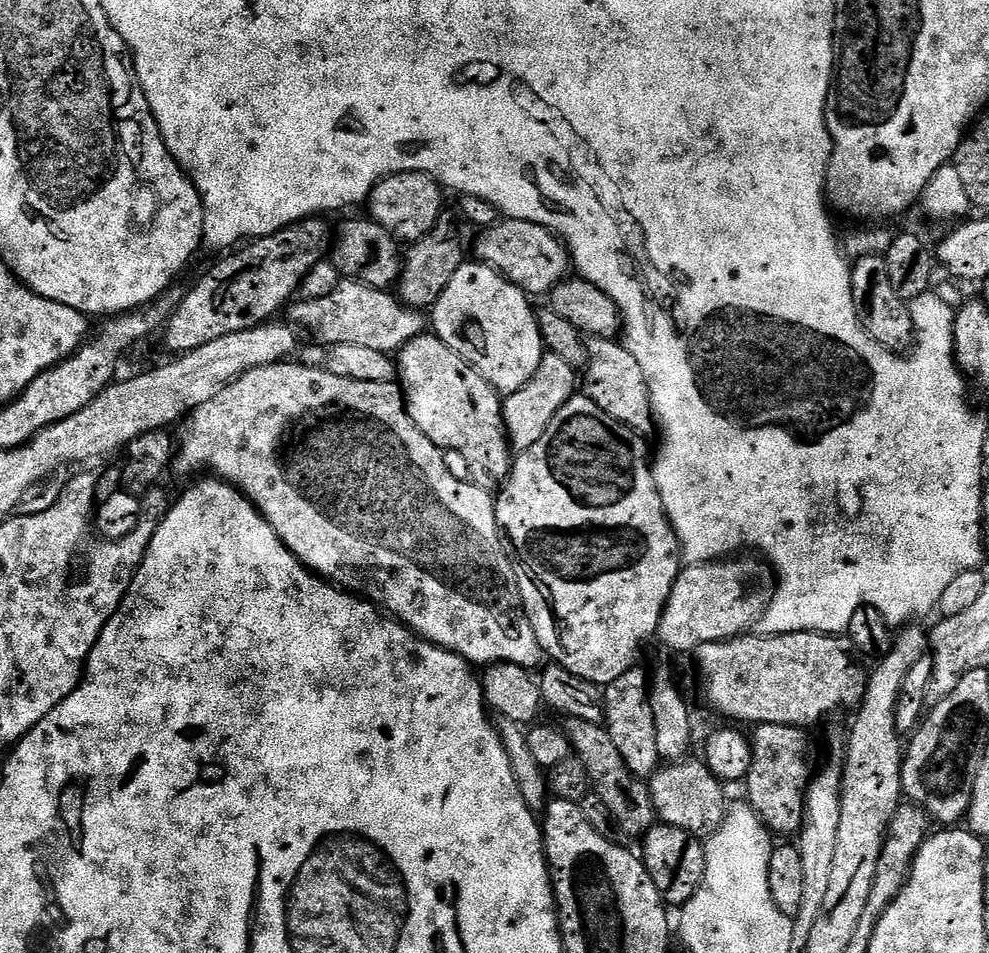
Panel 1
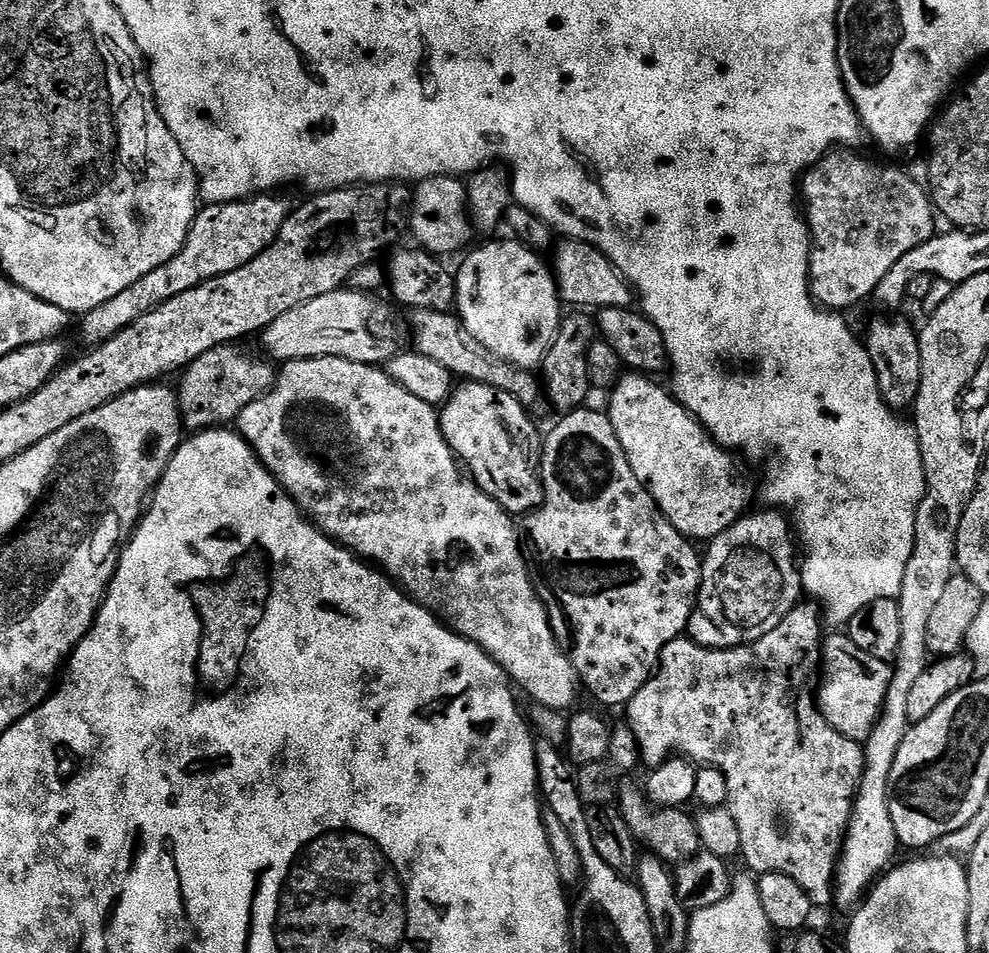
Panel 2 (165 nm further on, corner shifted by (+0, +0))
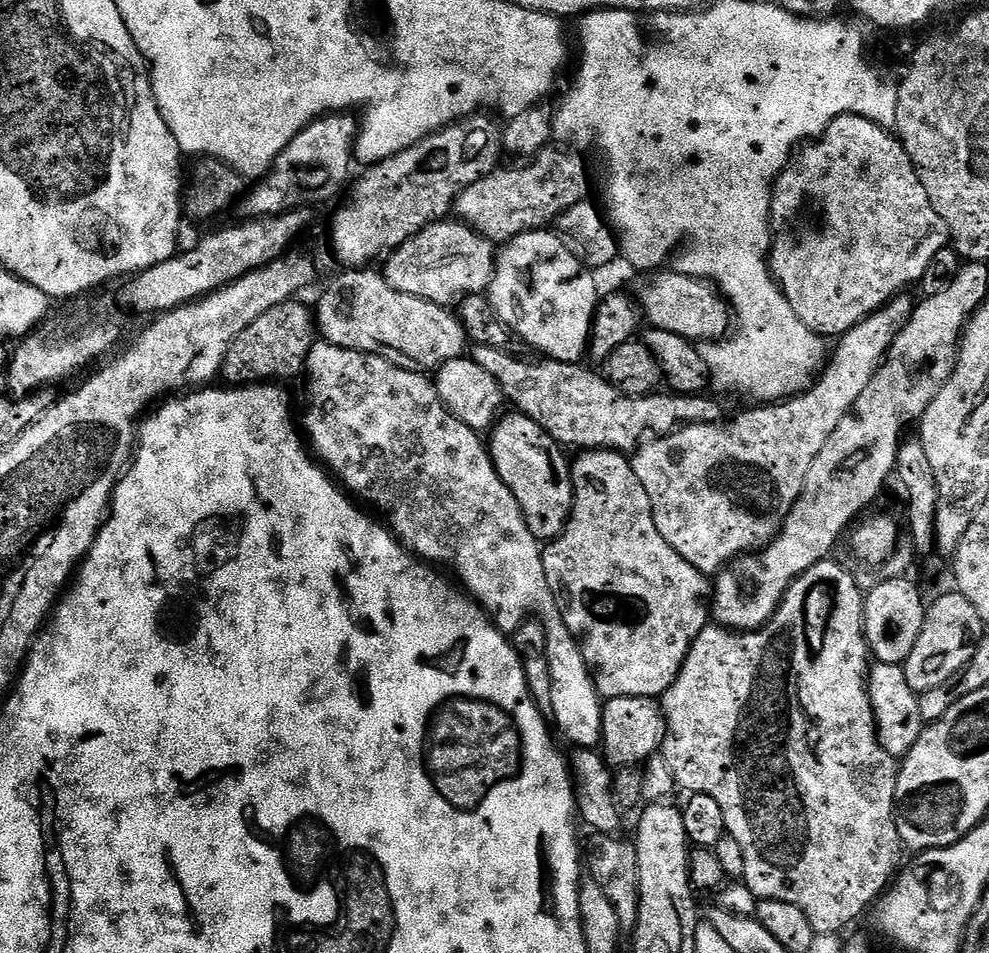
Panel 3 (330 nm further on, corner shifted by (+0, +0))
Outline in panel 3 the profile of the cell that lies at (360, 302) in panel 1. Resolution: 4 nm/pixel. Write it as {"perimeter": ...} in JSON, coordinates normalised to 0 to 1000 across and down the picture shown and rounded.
{"perimeter":[[[480,362],[476,366],[475,377],[483,380],[495,397],[506,402],[506,408],[510,411],[510,419],[521,431],[535,437],[552,455],[556,455],[567,468],[573,468],[581,472],[598,472],[600,470],[616,470],[618,474],[632,476],[642,475],[649,466],[656,462],[662,462],[668,458],[676,458],[685,449],[691,449],[693,445],[723,445],[729,440],[728,424],[719,420],[716,413],[656,413],[654,416],[634,416],[629,413],[615,399],[614,393],[598,390],[590,386],[589,381],[573,382],[553,376],[542,376],[542,379],[529,378],[521,374],[514,365],[501,365],[499,363]]]}

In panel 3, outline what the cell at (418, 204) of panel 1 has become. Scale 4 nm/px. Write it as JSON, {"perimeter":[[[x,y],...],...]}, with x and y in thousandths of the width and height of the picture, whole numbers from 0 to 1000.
{"perimeter":[[[555,153],[537,168],[518,174],[522,176],[510,175],[503,174],[491,187],[483,187],[479,195],[471,195],[459,215],[460,226],[478,243],[497,253],[498,257],[509,257],[529,243],[553,240],[569,222],[576,220],[576,216],[587,213],[594,207],[590,205],[595,201],[595,176],[590,173],[589,166],[578,159],[569,159],[566,155]]]}

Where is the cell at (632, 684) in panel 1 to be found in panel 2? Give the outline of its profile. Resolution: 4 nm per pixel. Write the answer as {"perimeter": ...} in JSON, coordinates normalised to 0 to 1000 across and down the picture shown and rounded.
{"perimeter":[[[810,632],[794,648],[787,658],[779,661],[779,665],[771,667],[759,678],[751,680],[711,680],[695,666],[687,667],[681,674],[674,676],[667,683],[667,696],[655,715],[641,728],[641,732],[633,741],[633,759],[637,766],[641,766],[641,774],[645,774],[647,796],[652,807],[658,808],[669,800],[687,791],[700,799],[705,804],[715,804],[730,808],[734,812],[736,826],[736,842],[734,847],[742,854],[742,863],[746,863],[746,875],[750,875],[747,897],[761,911],[761,916],[790,915],[799,917],[811,934],[819,942],[819,946],[826,954],[840,950],[843,944],[843,924],[845,921],[845,903],[853,891],[853,878],[857,875],[857,864],[861,857],[861,847],[866,844],[866,830],[870,827],[870,817],[874,811],[874,786],[859,774],[847,770],[839,758],[829,747],[827,730],[823,723],[827,718],[827,702],[831,697],[831,673],[835,662],[829,656],[831,642],[824,633]]]}

